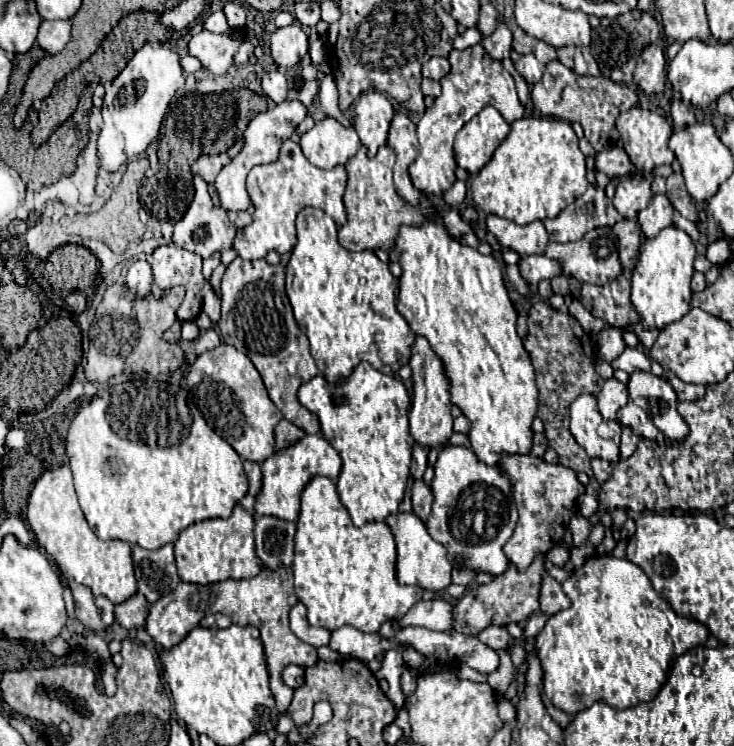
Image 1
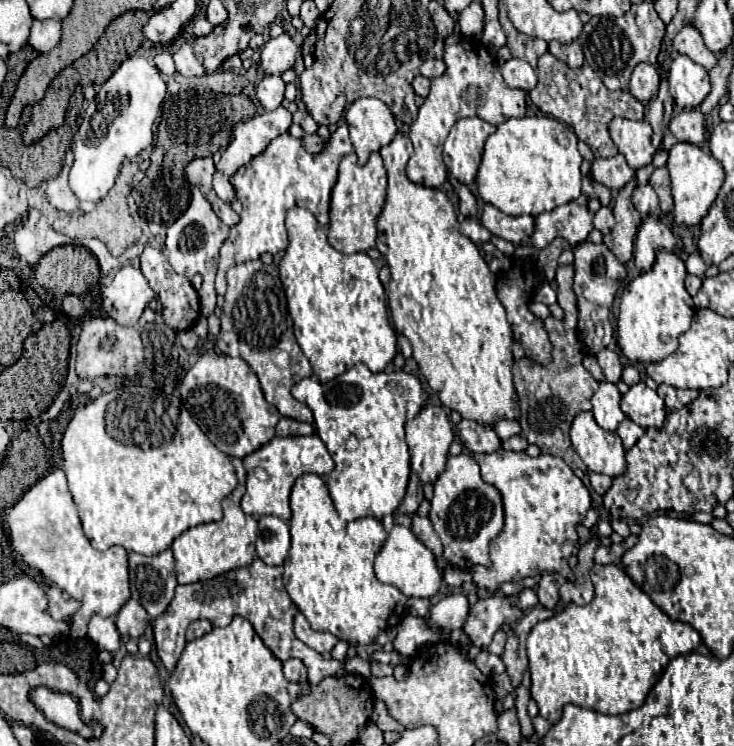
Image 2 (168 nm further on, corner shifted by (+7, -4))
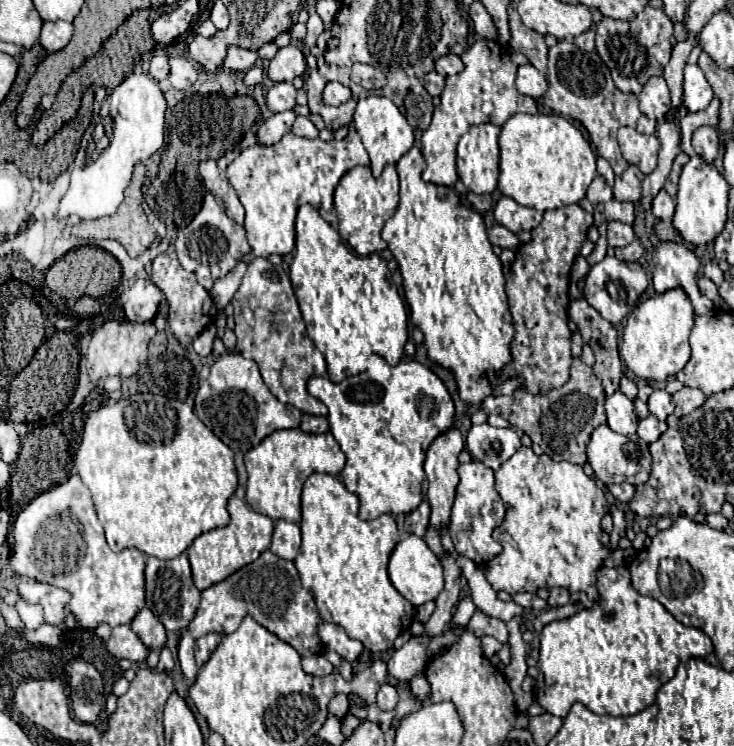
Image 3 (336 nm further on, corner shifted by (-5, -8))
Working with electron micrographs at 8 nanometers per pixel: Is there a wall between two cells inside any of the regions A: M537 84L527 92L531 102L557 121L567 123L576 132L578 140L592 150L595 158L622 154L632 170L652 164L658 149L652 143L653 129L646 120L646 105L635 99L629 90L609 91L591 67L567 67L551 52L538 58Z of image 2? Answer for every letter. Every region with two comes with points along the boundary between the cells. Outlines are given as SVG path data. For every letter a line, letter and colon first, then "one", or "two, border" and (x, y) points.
A: two, border (644, 118), (632, 119), (617, 116), (608, 124), (609, 137), (618, 153)

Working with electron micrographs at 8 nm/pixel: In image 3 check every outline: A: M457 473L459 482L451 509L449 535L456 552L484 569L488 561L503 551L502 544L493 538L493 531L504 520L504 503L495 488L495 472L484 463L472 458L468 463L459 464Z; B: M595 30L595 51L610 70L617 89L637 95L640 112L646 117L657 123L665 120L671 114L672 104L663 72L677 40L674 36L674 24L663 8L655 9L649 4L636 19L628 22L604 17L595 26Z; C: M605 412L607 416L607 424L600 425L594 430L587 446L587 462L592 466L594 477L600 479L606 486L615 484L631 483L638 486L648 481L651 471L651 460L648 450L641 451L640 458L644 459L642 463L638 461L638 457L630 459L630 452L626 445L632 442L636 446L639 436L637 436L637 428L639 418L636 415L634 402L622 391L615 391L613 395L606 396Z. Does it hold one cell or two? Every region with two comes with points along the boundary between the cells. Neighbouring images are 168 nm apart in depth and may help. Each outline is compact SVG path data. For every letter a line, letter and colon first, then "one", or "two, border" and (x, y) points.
A: one
B: two, border (662, 76), (652, 76), (643, 85), (638, 95)
C: two, border (606, 424), (619, 434), (636, 434)

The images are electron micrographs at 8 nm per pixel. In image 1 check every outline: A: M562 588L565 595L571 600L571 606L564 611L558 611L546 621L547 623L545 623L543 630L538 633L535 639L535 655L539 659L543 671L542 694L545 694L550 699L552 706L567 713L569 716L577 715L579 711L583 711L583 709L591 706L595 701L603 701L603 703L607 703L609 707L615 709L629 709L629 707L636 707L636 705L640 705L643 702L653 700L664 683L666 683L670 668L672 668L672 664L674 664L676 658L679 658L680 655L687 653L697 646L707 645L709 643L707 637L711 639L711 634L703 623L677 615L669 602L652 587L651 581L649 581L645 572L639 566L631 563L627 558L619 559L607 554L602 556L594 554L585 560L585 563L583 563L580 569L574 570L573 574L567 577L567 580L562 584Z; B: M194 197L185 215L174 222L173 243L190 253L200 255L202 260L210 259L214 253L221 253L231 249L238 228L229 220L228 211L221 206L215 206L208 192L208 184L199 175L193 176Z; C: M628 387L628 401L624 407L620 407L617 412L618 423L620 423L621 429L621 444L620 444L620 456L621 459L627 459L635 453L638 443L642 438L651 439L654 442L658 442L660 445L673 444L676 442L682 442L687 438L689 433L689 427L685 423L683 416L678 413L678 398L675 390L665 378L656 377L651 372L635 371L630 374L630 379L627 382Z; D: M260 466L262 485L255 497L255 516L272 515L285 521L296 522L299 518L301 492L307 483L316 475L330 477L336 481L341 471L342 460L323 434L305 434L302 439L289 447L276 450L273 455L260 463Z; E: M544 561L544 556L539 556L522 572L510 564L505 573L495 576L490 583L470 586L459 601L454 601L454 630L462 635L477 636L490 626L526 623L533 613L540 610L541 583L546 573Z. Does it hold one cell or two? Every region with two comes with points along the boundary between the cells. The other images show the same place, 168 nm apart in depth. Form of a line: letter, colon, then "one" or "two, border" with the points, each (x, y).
A: one
B: one
C: two, border (622, 426), (629, 426), (642, 437)
D: one
E: one

